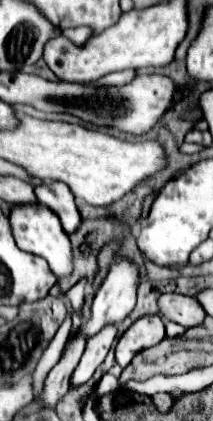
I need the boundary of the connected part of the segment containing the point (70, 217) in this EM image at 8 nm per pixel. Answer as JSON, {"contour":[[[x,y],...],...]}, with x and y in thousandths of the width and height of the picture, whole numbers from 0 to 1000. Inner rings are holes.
{"contour":[[[235,430],[235,435],[169,439],[160,458],[169,458],[169,468],[197,487],[235,492],[282,515],[282,530],[291,530],[310,553],[357,549],[385,515],[366,506],[357,477],[347,477],[338,454],[319,449],[319,439],[282,435],[282,430]]]}

